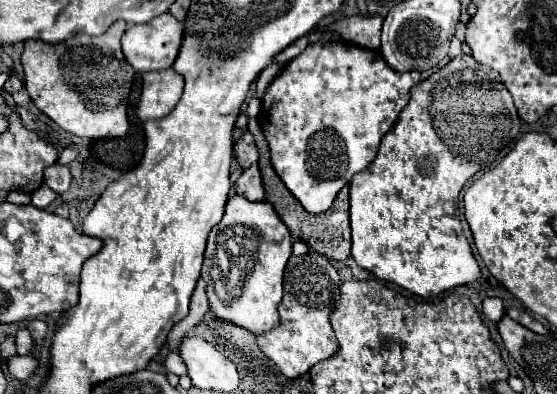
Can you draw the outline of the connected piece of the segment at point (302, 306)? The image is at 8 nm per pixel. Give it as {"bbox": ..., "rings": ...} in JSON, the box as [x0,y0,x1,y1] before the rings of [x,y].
{"bbox":[257,252,341,378],"rings":[[[317,252],[291,256],[289,274],[285,276],[285,296],[279,302],[279,326],[269,332],[257,334],[261,352],[271,362],[275,362],[287,378],[305,374],[313,364],[327,360],[339,350],[335,332],[329,324],[329,314],[339,300],[339,286],[341,282],[337,270],[325,256]]]}

